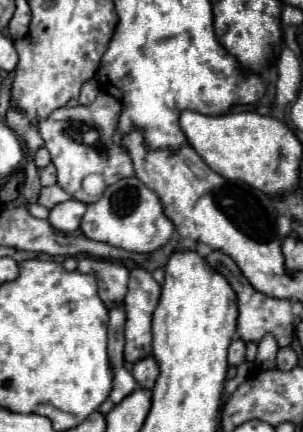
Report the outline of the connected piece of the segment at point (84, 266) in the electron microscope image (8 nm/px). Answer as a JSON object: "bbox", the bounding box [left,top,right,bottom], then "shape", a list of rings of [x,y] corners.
{"bbox":[78,256,130,308],"shape":[[[84,256],[78,260],[78,272],[92,274],[98,280],[100,298],[108,308],[122,304],[122,298],[126,296],[128,274],[130,274],[124,264]]]}

